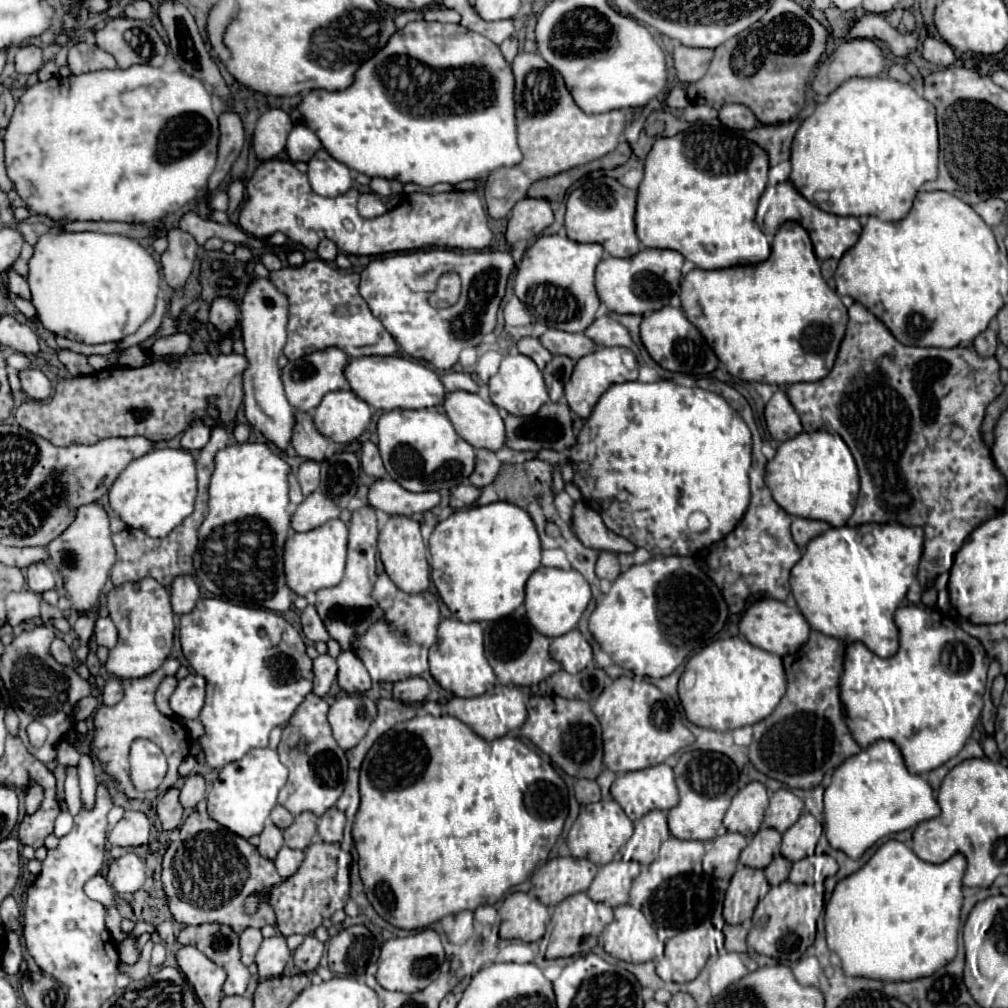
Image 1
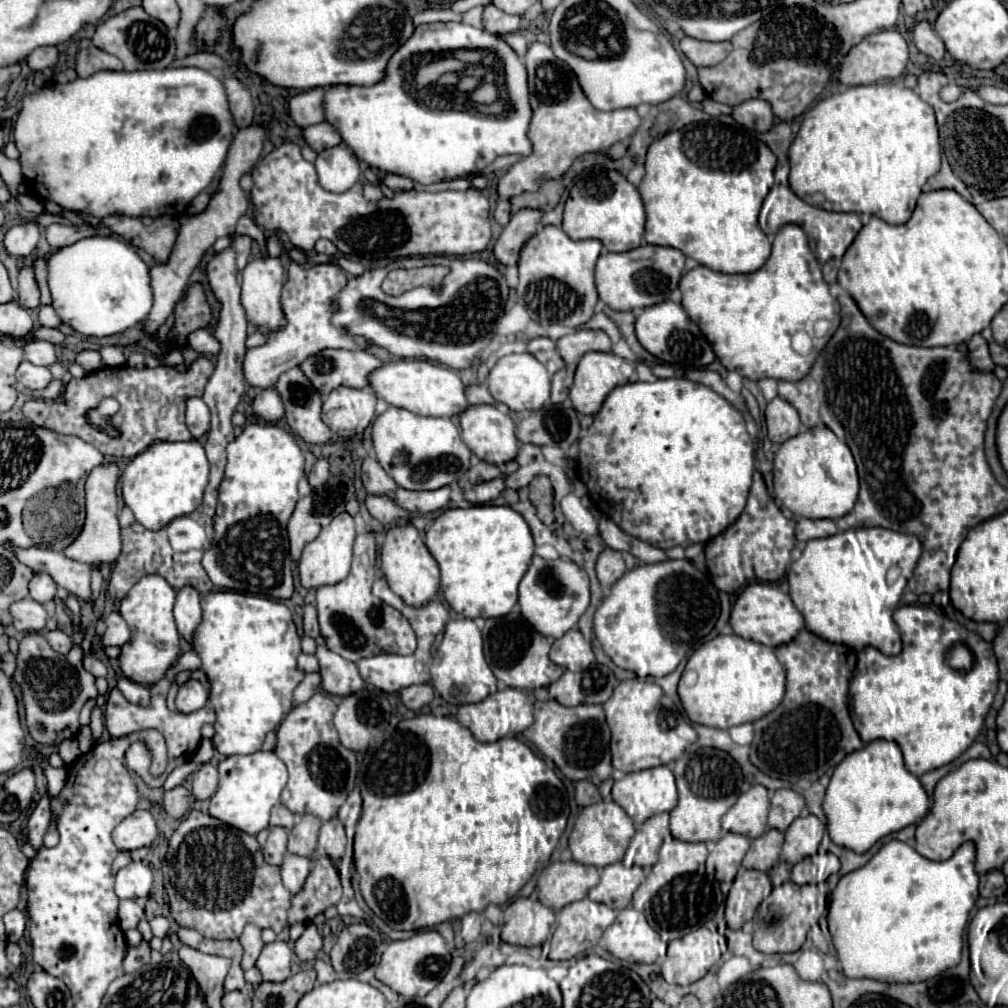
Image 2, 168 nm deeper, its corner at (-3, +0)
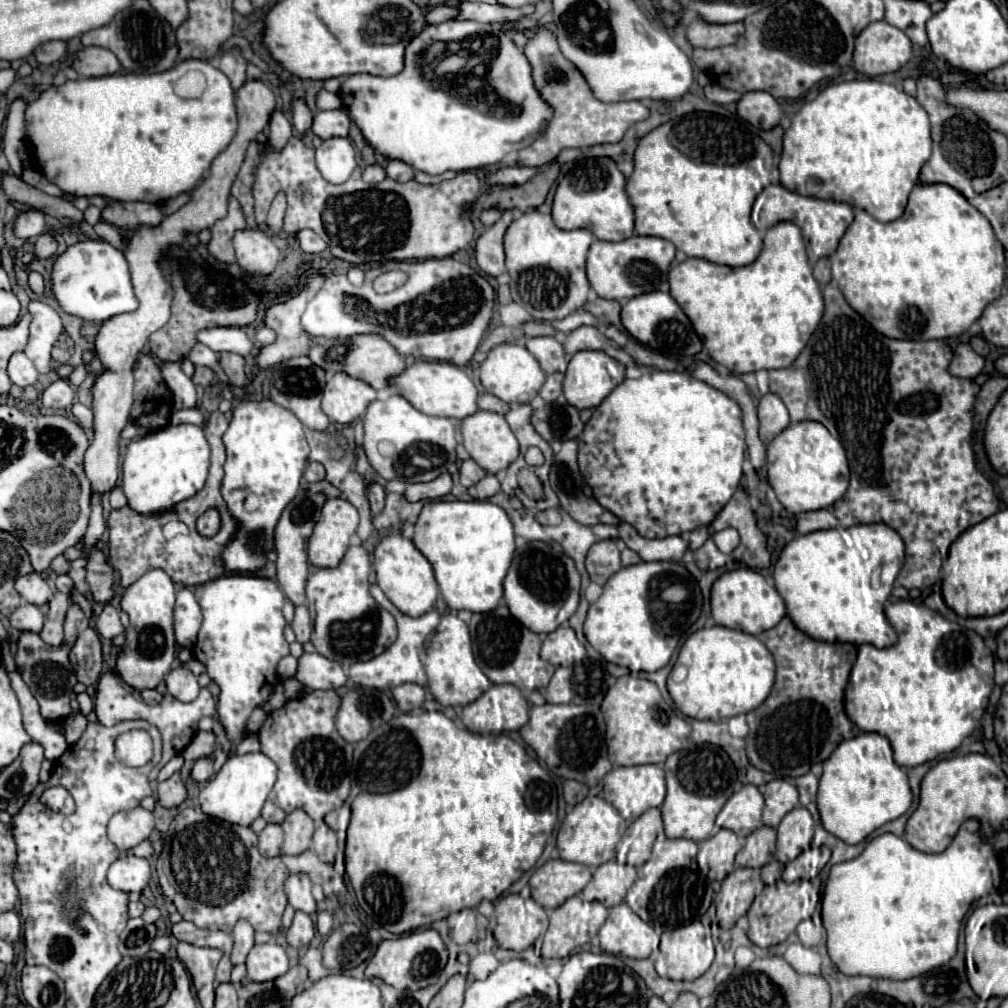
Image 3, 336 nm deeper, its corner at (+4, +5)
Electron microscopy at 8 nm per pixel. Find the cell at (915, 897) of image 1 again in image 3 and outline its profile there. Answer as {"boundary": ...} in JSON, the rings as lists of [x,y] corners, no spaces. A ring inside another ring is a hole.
{"boundary":[[[973,819],[961,825],[955,839],[943,853],[921,853],[893,833],[879,835],[857,859],[831,867],[821,899],[829,957],[843,975],[869,975],[885,979],[921,976],[935,967],[945,965],[957,953],[961,921],[967,915],[971,903],[997,889],[999,883],[1001,865],[997,857],[993,861],[991,843],[981,841],[979,823]]]}

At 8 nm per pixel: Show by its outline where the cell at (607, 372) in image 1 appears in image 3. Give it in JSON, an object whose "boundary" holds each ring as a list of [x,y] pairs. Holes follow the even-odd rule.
{"boundary":[[[579,351],[573,355],[563,381],[563,393],[569,405],[593,409],[617,387],[619,381],[611,377],[609,363],[613,359],[603,351]]]}

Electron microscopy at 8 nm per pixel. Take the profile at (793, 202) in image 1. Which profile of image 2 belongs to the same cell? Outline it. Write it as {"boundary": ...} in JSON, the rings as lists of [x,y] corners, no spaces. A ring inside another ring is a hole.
{"boundary":[[[780,186],[780,198],[778,198],[778,202],[774,204],[774,208],[768,214],[770,234],[776,234],[776,230],[780,226],[784,226],[784,224],[798,224],[806,232],[808,240],[814,246],[814,254],[816,254],[816,258],[818,258],[820,264],[826,264],[832,258],[842,258],[844,252],[846,252],[846,248],[852,244],[852,240],[856,238],[856,234],[862,228],[862,222],[860,222],[858,214],[854,214],[854,212],[850,212],[850,214],[828,212],[828,210],[810,206],[804,200],[800,200],[790,188]]]}

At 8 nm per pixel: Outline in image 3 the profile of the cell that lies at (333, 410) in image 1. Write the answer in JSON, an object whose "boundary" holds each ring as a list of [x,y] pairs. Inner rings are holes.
{"boundary":[[[335,373],[323,393],[323,411],[325,415],[341,425],[357,421],[367,405],[375,399],[375,389],[359,379],[351,379],[345,373]]]}

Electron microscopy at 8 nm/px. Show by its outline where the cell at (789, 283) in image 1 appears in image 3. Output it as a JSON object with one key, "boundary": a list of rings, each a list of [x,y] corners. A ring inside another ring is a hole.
{"boundary":[[[789,221],[777,223],[767,231],[763,251],[751,265],[725,267],[709,263],[705,259],[687,259],[669,271],[669,285],[673,299],[691,319],[711,359],[725,365],[735,375],[761,369],[791,367],[801,349],[807,345],[825,311],[823,293],[807,261],[801,229]]]}

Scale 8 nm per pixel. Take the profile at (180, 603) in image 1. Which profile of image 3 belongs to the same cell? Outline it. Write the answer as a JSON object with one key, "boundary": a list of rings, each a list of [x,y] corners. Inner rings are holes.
{"boundary":[[[183,587],[177,591],[175,611],[173,611],[173,625],[175,625],[175,637],[181,647],[193,649],[197,631],[201,627],[201,607],[193,595],[191,589]]]}

